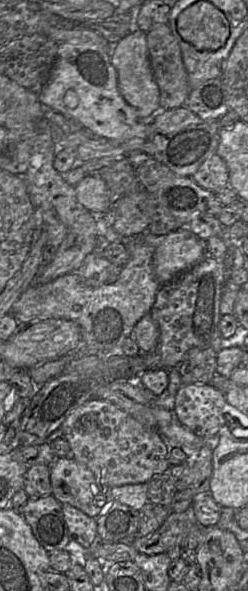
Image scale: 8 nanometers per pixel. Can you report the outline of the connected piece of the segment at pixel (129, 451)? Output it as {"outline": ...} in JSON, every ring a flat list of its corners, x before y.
{"outline":[[90,399,74,410,60,429,70,443,74,459,84,463,108,487,148,483,154,476,169,472,172,448,159,432,143,426,110,401]]}

